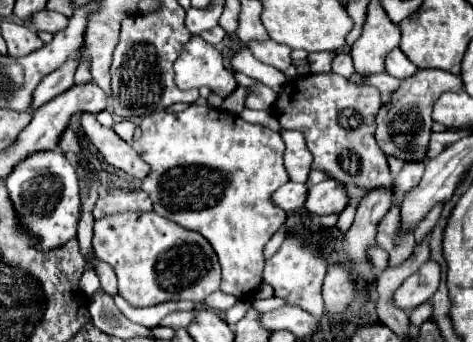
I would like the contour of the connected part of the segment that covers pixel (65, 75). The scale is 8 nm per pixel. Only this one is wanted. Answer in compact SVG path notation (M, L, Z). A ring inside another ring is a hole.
M68 59L60 69L48 73L38 87L32 91L32 109L38 109L40 105L48 103L50 99L58 97L60 93L68 91L74 85L74 71L78 67L76 59Z

